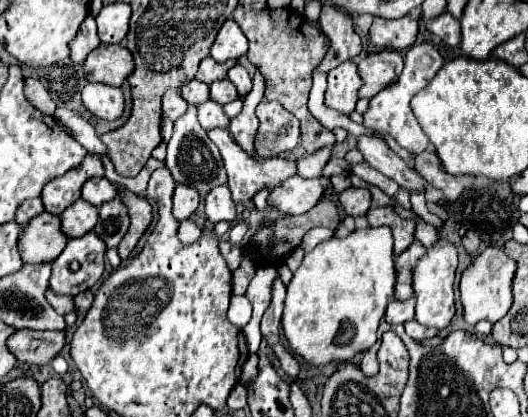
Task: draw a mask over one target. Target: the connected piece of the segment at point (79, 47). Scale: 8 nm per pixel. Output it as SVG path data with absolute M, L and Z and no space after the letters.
M92 17L84 19L84 25L80 25L80 31L76 35L76 39L70 43L70 57L72 61L84 63L88 53L94 51L100 45L100 39L96 35L96 23Z

